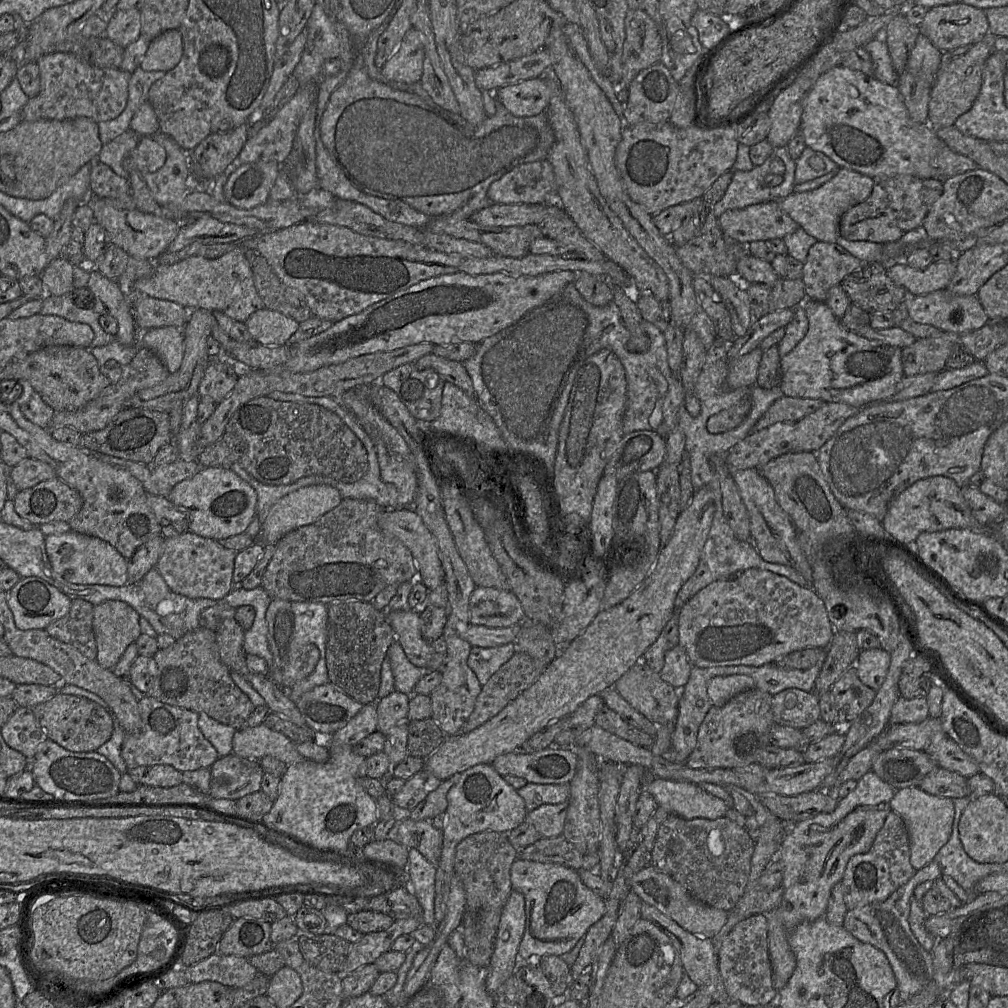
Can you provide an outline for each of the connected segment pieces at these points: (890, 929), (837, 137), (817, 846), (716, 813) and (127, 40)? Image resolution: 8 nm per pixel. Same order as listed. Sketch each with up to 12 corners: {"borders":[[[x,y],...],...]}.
{"borders":[[[933,860],[886,900],[848,910],[843,927],[886,955],[901,1003],[932,979],[932,954],[909,925]],[[842,65],[803,100],[806,146],[874,177],[939,178],[943,141],[896,85]],[[873,771],[833,812],[796,822],[766,914],[773,985],[796,958],[788,933],[824,917],[849,859],[867,852],[895,789]],[[646,774],[643,790],[684,819],[714,820],[729,809],[700,785]],[[115,10],[105,36],[124,49],[141,36],[140,10]]]}

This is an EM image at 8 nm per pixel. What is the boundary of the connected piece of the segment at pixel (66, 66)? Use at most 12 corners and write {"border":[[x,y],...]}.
{"border":[[73,53],[36,63],[40,92],[23,121],[125,109],[131,73]]}

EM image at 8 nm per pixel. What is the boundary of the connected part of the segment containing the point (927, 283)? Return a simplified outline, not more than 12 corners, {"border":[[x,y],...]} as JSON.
{"border":[[954,260],[925,269],[906,263],[887,265],[887,275],[907,295],[947,288]]}

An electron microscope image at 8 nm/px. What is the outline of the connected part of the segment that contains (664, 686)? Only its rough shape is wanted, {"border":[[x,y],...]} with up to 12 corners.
{"border":[[645,663],[614,688],[656,725],[674,725],[679,691]]}

